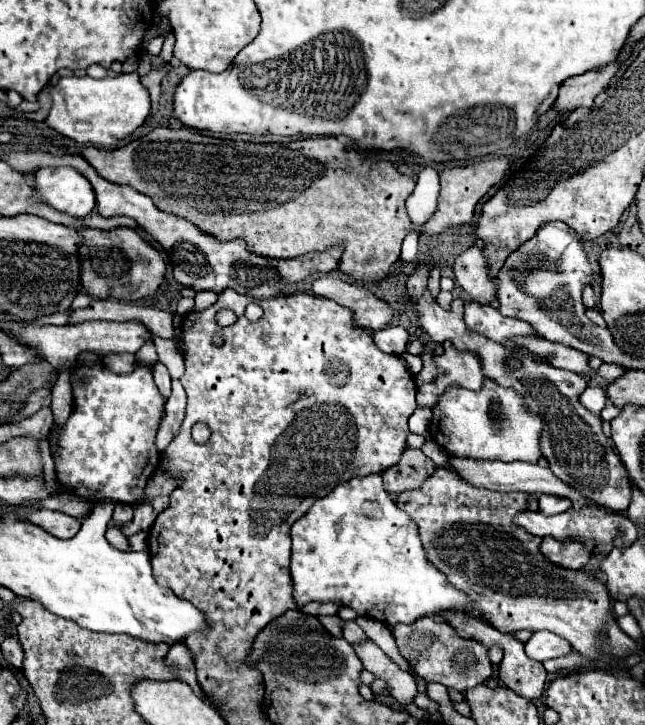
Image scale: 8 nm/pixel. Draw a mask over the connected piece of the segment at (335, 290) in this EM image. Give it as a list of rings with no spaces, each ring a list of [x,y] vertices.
[[[318,278],[314,280],[312,288],[316,296],[330,298],[340,306],[350,308],[354,312],[354,324],[360,328],[382,330],[392,322],[396,314],[396,310],[388,302],[380,300],[370,290],[344,280]]]

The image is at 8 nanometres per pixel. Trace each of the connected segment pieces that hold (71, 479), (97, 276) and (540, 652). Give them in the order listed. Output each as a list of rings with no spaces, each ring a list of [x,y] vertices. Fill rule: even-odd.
[[[76,364],[72,368],[70,382],[74,392],[74,410],[58,436],[60,448],[56,458],[56,480],[88,502],[100,500],[114,500],[124,504],[146,502],[144,496],[146,480],[150,480],[160,462],[160,452],[154,448],[154,438],[162,420],[164,404],[164,396],[158,392],[154,384],[150,366],[136,364],[136,368],[130,374],[114,374],[102,366],[88,368]]]
[[[88,228],[82,230],[82,236],[84,244],[80,246],[80,280],[90,296],[134,302],[154,294],[162,284],[166,274],[164,258],[136,230],[116,228],[104,232]]]
[[[534,632],[532,638],[526,642],[526,654],[538,662],[546,662],[546,660],[554,660],[560,656],[570,654],[570,642],[554,632]]]

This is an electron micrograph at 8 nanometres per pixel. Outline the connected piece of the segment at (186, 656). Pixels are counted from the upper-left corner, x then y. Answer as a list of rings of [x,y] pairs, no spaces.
[[[178,642],[178,644],[170,646],[170,650],[168,650],[168,654],[166,654],[166,666],[170,666],[172,672],[176,672],[178,680],[188,682],[190,688],[196,692],[196,696],[204,698],[204,696],[202,696],[202,690],[200,690],[200,686],[198,686],[198,680],[196,680],[196,670],[194,670],[192,656],[190,656],[190,652],[186,650],[184,642]]]

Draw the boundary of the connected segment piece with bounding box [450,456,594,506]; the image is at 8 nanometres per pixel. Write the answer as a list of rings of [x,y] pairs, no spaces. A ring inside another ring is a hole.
[[[452,456],[450,458],[450,470],[454,470],[462,480],[468,484],[474,484],[478,488],[488,488],[488,490],[498,490],[498,492],[528,492],[528,494],[554,494],[562,496],[574,502],[574,506],[582,504],[594,504],[588,502],[576,488],[570,484],[562,482],[558,476],[550,472],[550,468],[542,468],[538,464],[526,464],[526,462],[514,462],[514,464],[504,464],[496,460],[462,460]]]

